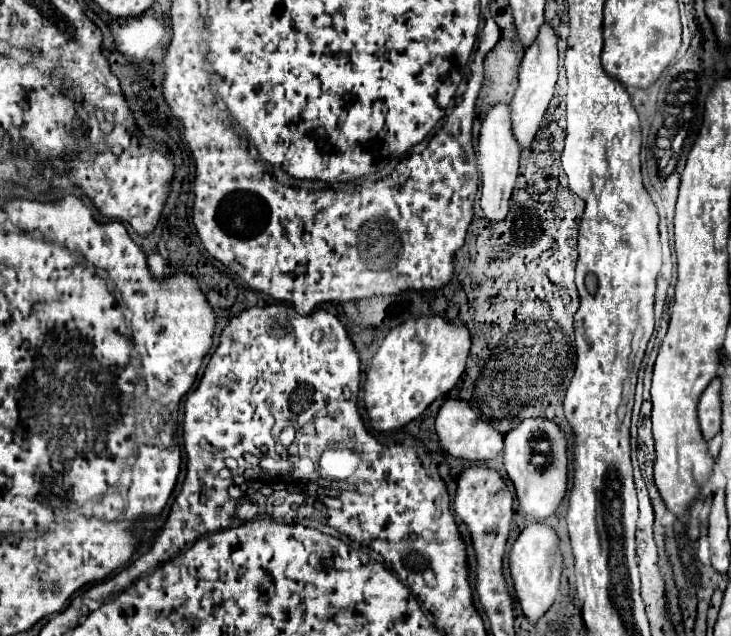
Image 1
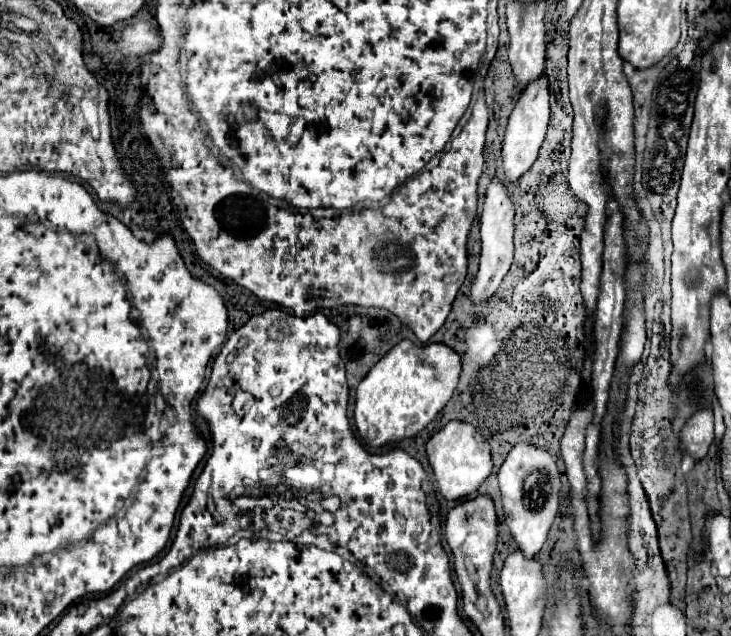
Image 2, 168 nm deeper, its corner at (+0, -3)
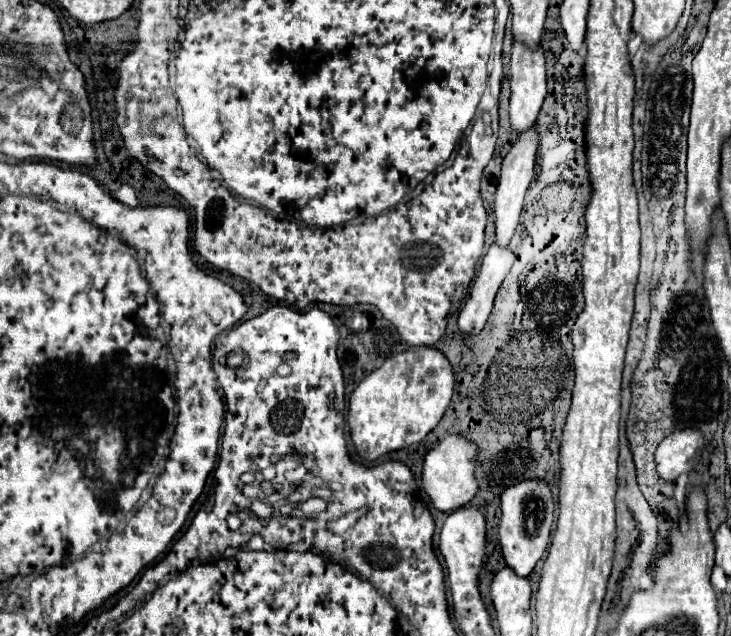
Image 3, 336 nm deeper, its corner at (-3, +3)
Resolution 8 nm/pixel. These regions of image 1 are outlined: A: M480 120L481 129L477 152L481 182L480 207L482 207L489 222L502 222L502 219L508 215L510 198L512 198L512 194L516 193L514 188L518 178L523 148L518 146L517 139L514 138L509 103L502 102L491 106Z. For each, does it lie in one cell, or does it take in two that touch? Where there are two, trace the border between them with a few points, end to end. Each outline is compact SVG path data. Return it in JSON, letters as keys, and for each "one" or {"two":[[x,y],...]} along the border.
{"A":"one"}

